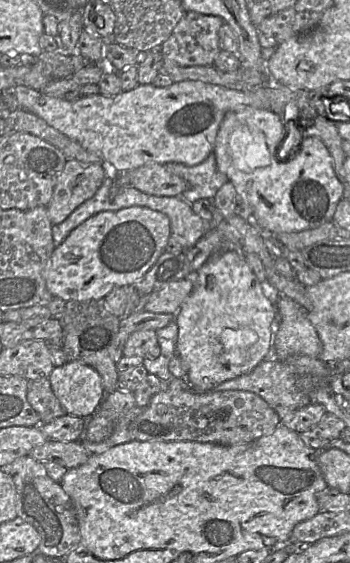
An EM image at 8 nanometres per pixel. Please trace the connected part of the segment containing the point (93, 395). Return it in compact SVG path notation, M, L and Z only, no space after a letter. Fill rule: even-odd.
M80 361L54 367L48 379L67 414L89 418L105 398L100 374Z

